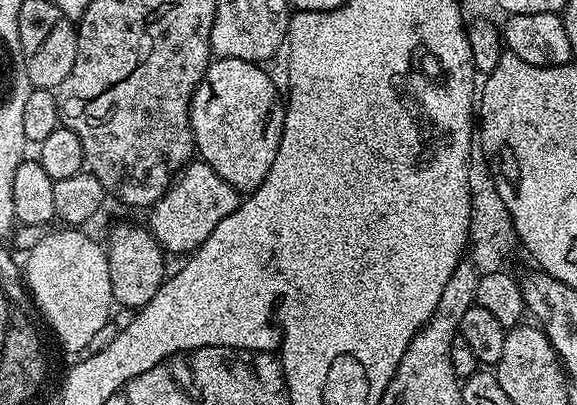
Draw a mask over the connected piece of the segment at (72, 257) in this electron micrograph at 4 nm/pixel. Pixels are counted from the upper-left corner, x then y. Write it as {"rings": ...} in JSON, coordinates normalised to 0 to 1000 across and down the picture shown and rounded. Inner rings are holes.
{"rings":[[[139,560],[102,563],[83,570],[92,575],[80,578],[50,620],[49,647],[38,654],[38,684],[54,741],[62,741],[106,857],[144,874],[158,854],[163,827],[189,802],[196,775],[191,649],[182,607],[146,575],[153,570]]]}

